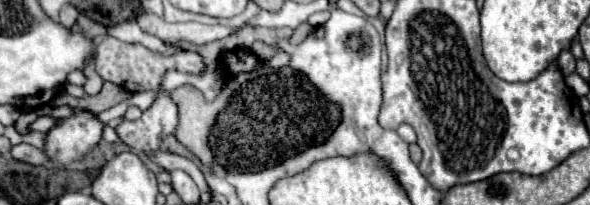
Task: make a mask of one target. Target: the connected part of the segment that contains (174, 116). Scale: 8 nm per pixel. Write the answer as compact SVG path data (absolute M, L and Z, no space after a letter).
M166 92L158 94L158 100L152 104L150 110L143 112L142 118L128 122L124 120L116 132L124 144L136 148L138 152L152 156L160 150L162 140L174 132L178 124L178 112L174 102Z

